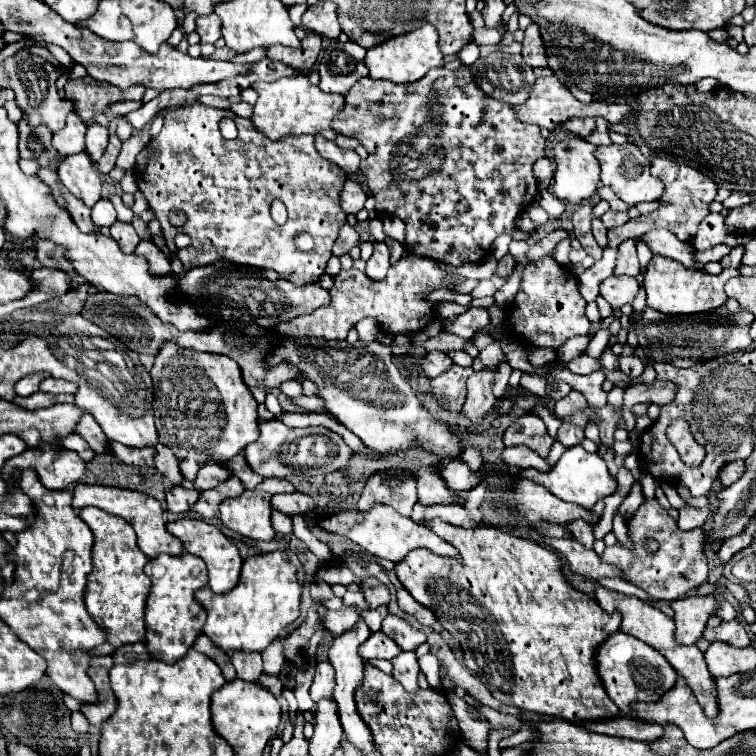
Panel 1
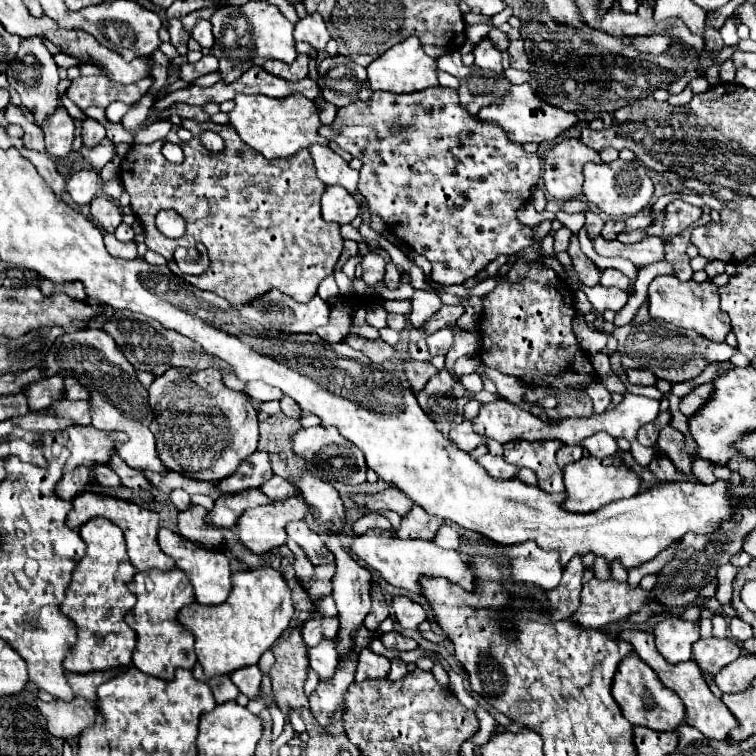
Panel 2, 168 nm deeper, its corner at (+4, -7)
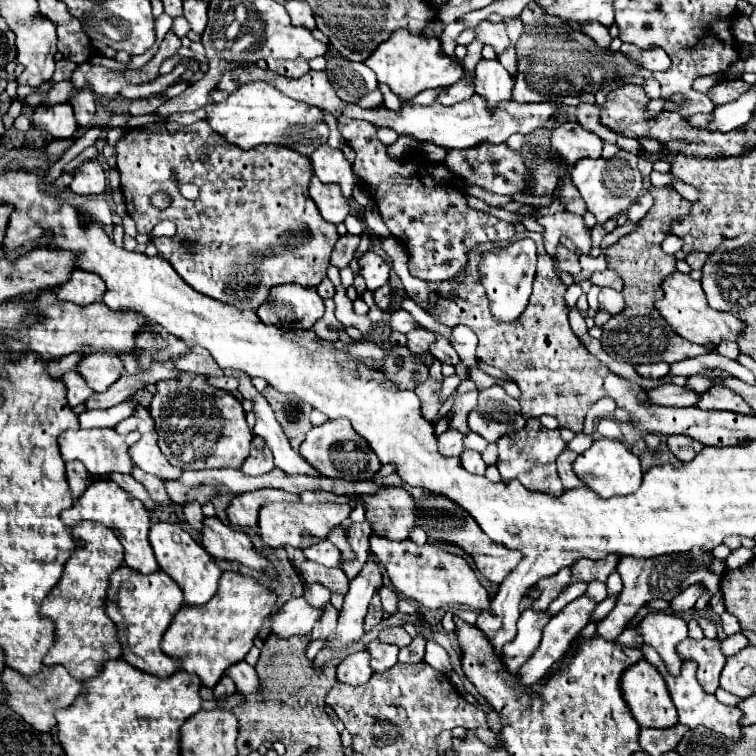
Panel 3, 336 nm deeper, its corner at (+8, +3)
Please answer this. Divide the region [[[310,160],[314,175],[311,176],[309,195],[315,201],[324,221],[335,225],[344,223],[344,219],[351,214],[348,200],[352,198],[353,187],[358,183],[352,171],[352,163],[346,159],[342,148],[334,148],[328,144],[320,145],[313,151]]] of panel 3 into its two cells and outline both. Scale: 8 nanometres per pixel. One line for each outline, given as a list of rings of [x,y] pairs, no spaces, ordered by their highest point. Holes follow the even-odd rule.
[[[328,144],[320,145],[310,155],[312,169],[323,183],[339,185],[348,200],[352,198],[353,187],[358,183],[352,171],[352,163],[346,159],[342,148],[334,148]]]
[[[315,174],[311,176],[309,195],[315,201],[324,221],[341,224],[351,214],[349,201],[344,197],[339,185],[323,183]]]

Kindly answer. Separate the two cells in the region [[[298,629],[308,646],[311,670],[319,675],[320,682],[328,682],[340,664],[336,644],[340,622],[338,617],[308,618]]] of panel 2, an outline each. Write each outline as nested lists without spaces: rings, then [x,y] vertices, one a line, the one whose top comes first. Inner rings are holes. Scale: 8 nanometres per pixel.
[[[338,617],[308,618],[298,629],[308,648],[313,648],[325,639],[337,638],[340,630]]]
[[[337,638],[325,639],[316,647],[308,649],[310,668],[319,675],[320,682],[328,682],[340,664],[338,654],[336,654],[336,644]]]

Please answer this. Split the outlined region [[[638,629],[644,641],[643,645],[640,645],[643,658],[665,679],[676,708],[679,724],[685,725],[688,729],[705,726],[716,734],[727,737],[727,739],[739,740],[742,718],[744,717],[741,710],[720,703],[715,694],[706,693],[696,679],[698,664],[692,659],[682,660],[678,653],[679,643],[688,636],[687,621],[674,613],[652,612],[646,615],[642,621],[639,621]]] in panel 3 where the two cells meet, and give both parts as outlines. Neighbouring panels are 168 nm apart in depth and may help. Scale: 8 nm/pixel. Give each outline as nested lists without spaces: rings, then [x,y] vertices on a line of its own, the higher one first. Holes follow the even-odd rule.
[[[652,612],[638,623],[646,645],[655,648],[671,675],[679,675],[685,663],[678,653],[678,645],[688,636],[688,623],[674,613]]]
[[[645,642],[640,646],[644,660],[648,661],[658,673],[661,673],[663,679],[665,679],[671,699],[676,708],[679,724],[685,725],[688,729],[705,726],[707,729],[716,732],[716,734],[727,737],[727,739],[735,741],[740,739],[742,718],[744,717],[743,713],[737,707],[720,703],[717,697],[715,697],[715,694],[706,693],[705,690],[703,690],[696,679],[698,664],[696,664],[694,660],[686,660],[685,663],[682,664],[680,674],[674,676],[667,671],[667,667],[657,654],[655,648],[651,647],[651,645],[646,645]]]

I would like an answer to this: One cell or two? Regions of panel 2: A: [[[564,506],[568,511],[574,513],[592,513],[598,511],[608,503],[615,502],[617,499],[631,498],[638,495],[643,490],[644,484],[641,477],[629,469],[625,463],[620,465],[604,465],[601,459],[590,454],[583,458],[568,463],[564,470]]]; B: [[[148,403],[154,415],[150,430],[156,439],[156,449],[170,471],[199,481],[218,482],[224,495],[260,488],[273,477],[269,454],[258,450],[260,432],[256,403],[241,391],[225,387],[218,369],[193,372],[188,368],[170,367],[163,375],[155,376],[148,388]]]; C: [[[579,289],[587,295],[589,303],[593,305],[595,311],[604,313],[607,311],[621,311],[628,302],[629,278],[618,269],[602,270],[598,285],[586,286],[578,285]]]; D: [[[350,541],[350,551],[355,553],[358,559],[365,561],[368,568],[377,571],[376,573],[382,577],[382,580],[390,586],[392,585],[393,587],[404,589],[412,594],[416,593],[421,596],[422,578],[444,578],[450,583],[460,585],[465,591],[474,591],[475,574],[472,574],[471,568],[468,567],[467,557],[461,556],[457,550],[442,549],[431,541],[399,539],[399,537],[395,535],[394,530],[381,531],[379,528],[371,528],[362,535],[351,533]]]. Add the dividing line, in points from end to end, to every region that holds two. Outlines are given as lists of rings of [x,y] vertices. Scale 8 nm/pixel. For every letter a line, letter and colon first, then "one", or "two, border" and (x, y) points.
A: one
B: two, border (257, 450), (249, 454), (232, 474), (217, 481)
C: two, border (599, 284), (617, 286), (626, 291)
D: one

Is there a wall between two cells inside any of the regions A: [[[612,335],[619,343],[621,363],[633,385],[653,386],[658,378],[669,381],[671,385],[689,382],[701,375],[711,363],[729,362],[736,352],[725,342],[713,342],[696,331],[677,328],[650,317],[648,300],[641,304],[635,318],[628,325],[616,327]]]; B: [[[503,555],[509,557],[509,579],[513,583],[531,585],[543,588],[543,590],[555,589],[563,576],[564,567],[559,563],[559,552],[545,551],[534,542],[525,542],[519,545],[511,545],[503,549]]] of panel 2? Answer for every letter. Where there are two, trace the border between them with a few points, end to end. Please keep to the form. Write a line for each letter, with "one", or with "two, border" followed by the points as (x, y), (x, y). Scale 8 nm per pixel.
A: two, border (626, 369), (642, 368), (649, 370), (657, 378)
B: one

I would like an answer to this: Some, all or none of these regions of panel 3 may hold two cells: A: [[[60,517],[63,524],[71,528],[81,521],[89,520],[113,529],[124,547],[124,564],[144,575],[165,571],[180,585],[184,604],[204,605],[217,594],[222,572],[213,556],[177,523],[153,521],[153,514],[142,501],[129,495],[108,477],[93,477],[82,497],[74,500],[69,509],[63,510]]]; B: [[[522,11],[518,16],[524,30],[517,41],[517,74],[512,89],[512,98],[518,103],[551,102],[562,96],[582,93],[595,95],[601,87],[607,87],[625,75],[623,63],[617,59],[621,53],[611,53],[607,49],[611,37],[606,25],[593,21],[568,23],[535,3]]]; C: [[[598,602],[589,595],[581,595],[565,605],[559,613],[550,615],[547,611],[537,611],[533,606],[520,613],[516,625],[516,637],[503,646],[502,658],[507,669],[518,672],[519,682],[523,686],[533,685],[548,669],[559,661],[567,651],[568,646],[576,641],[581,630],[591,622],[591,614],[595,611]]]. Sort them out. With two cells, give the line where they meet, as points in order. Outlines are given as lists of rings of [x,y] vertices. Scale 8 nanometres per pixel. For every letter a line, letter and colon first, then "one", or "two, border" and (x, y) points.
A: two, border (153, 521), (148, 530), (148, 543), (160, 569)
B: two, border (578, 24), (581, 31), (606, 48)
C: two, border (552, 616), (542, 629), (537, 648), (518, 671)

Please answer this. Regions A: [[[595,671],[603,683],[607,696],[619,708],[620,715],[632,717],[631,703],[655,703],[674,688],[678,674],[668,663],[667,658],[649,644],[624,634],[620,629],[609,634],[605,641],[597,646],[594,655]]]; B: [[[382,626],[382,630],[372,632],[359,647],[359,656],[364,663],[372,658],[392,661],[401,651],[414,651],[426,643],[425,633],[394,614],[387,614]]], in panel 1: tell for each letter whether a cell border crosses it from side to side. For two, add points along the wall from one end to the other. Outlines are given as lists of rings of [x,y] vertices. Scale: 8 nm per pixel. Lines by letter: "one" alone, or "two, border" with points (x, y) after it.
A: one
B: two, border (381, 630), (392, 639), (402, 650)

